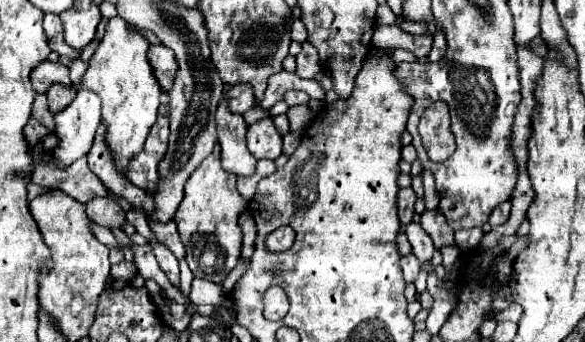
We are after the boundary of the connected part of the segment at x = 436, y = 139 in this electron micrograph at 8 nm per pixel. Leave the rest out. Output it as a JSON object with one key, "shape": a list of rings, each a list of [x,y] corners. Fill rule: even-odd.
{"shape":[[[437,101],[435,107],[431,107],[429,111],[423,113],[419,127],[421,127],[423,145],[425,145],[431,161],[447,161],[447,157],[453,155],[453,151],[455,151],[449,105],[443,101]]]}

